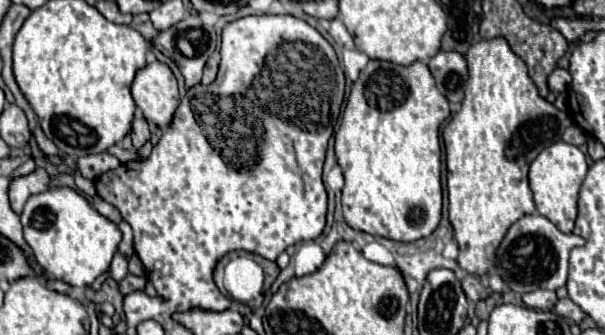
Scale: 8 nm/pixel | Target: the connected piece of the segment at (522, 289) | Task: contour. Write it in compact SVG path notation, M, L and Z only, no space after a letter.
M529 214L517 220L509 232L505 234L499 250L497 250L497 274L509 286L509 290L517 294L525 294L531 290L547 288L557 290L567 282L567 262L569 252L577 246L583 246L585 240L577 234L563 234L541 214Z

